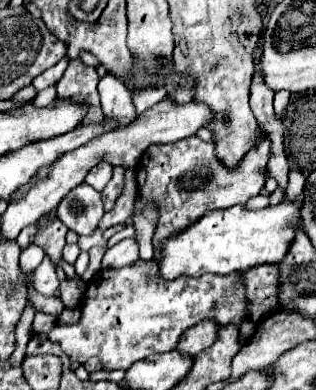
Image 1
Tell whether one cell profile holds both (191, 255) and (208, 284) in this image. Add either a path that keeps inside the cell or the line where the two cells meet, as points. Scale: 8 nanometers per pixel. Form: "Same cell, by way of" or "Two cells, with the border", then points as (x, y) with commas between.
Two cells, with the border (159, 266), (160, 276), (168, 280), (180, 277), (181, 275), (199, 278), (207, 273), (230, 275), (234, 272), (244, 272)

